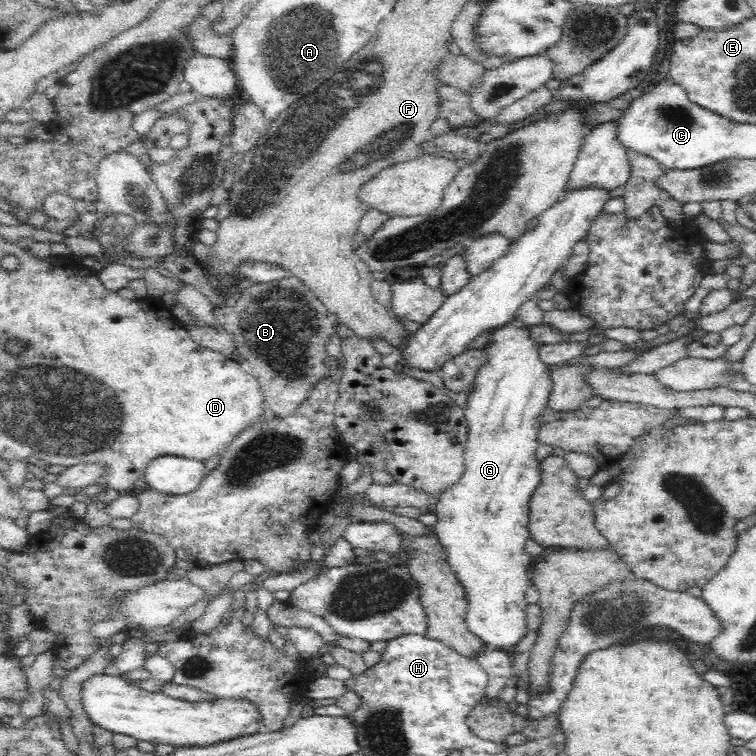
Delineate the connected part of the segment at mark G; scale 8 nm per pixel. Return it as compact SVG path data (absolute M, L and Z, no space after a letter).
M513 321L507 323L505 327L497 327L491 334L492 344L487 347L487 356L489 359L484 366L478 369L475 380L472 382L473 392L468 394L467 402L463 409L463 413L466 414L467 424L470 425L468 435L468 442L465 448L465 471L461 476L461 479L451 486L450 489L443 491L437 499L437 505L434 510L434 514L437 517L437 522L434 525L434 532L439 539L440 545L447 552L447 562L451 567L451 570L455 573L457 580L462 585L466 598L466 617L464 623L466 623L466 630L470 630L475 637L480 639L480 642L484 643L484 646L488 646L492 649L498 649L501 651L507 651L516 646L524 636L528 636L527 627L527 615L528 610L527 588L532 585L530 574L528 574L528 568L530 568L530 562L532 558L530 554L527 554L525 550L527 541L529 540L528 531L528 502L530 502L530 494L536 490L538 482L540 482L540 473L538 473L538 466L541 461L537 461L534 453L540 446L540 443L536 441L536 434L541 425L537 420L546 408L546 396L550 396L550 381L549 375L546 373L547 365L545 365L538 355L536 355L536 345L530 338L526 331L524 331L524 323L518 323Z

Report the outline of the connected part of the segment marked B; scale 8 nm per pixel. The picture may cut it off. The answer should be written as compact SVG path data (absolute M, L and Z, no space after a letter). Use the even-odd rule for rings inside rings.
M285 276L272 282L260 282L244 289L236 302L224 307L214 307L214 316L234 338L237 349L246 360L246 367L260 383L267 408L274 416L286 418L309 396L317 382L328 377L324 358L324 345L337 330L337 318L318 300L318 297L296 276Z

